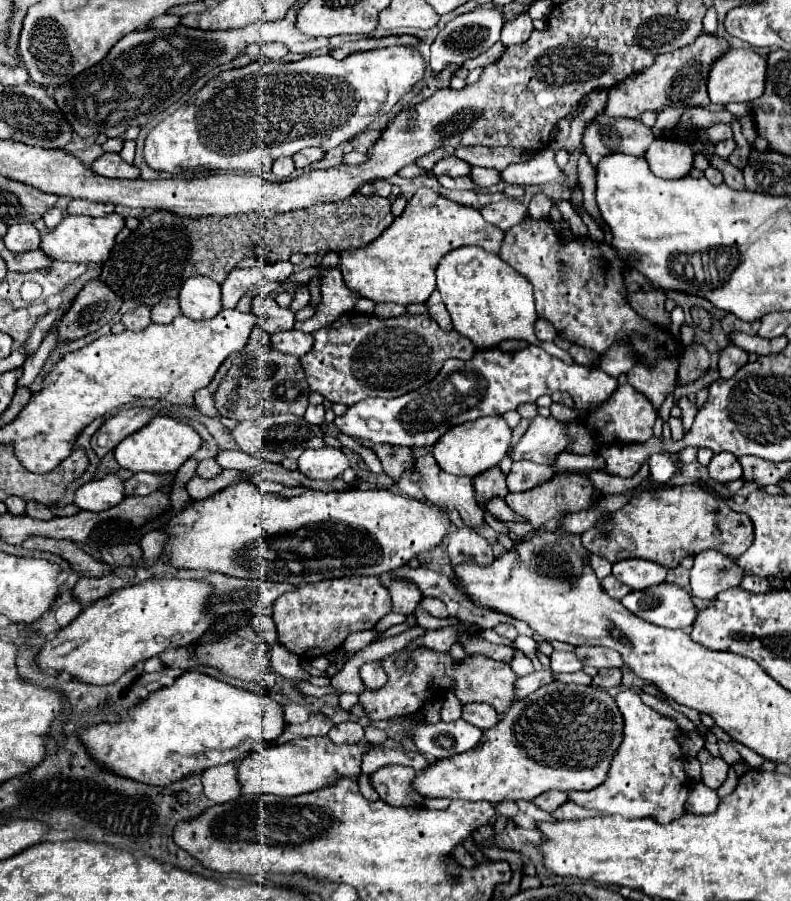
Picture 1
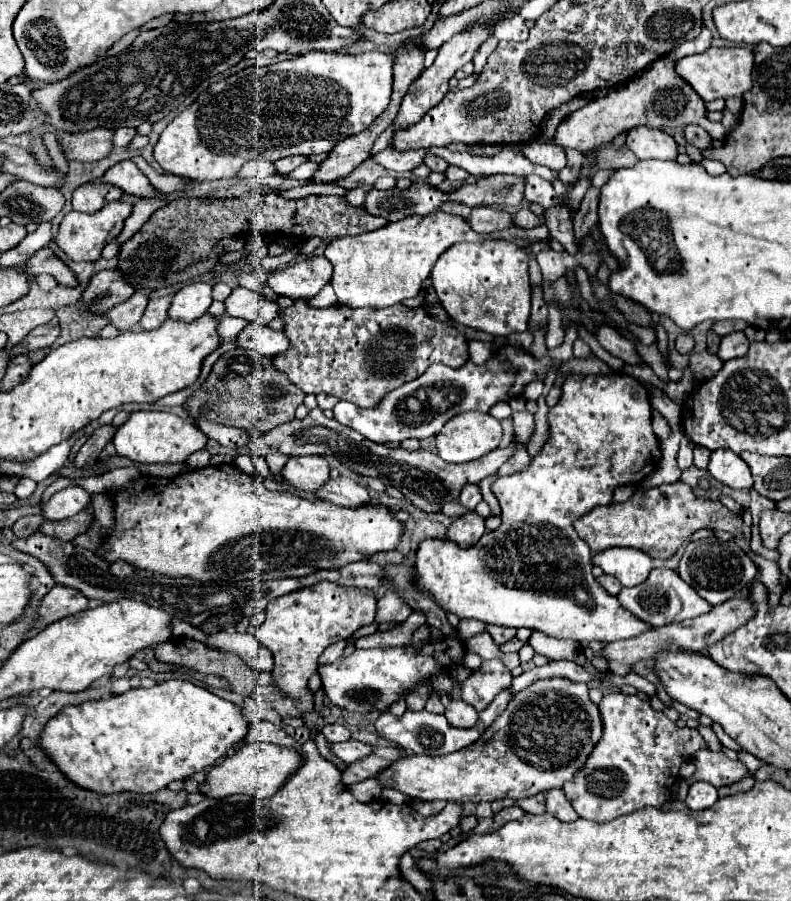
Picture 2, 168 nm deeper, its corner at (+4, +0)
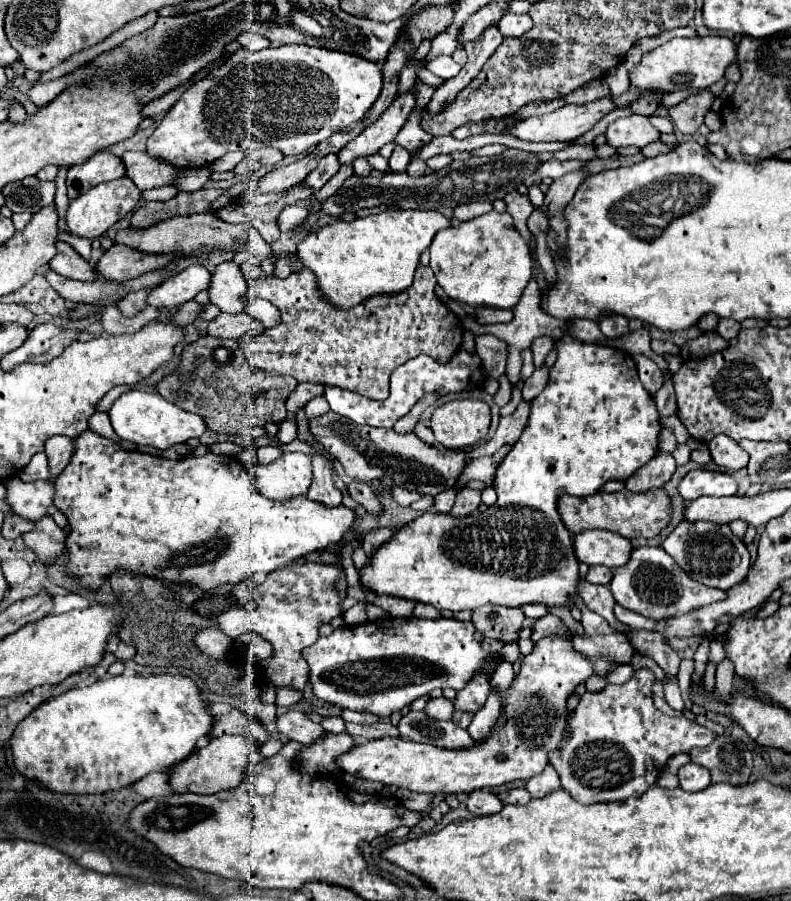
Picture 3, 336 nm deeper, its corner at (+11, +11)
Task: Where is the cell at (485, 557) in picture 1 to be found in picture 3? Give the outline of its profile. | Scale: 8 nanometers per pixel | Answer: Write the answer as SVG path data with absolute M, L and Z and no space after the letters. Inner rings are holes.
M463 487L459 489L457 493L457 499L455 499L455 505L451 509L451 515L453 517L467 517L469 513L473 513L481 503L481 491L475 491L475 489L469 489L469 487Z

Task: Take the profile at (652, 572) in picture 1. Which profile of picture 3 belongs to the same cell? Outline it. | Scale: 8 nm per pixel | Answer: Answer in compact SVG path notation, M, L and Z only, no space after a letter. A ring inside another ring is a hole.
M589 529L573 537L575 553L581 563L605 565L611 569L623 567L629 561L633 545L629 539L603 529Z

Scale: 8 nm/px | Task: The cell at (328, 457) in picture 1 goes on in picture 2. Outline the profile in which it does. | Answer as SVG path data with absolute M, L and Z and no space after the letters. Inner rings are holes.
M292 456L280 472L282 484L278 492L288 492L288 486L302 492L316 492L328 482L328 462L322 456Z

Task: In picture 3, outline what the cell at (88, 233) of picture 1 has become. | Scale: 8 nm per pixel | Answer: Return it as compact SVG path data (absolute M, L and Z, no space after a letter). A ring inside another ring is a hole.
M127 177L109 181L109 183L99 183L99 185L95 185L95 189L89 189L87 193L83 193L81 197L77 197L69 203L69 209L67 209L67 215L65 215L67 229L69 229L71 235L97 239L111 225L115 225L119 219L123 219L127 213L131 213L137 207L139 197L141 197L141 191Z

